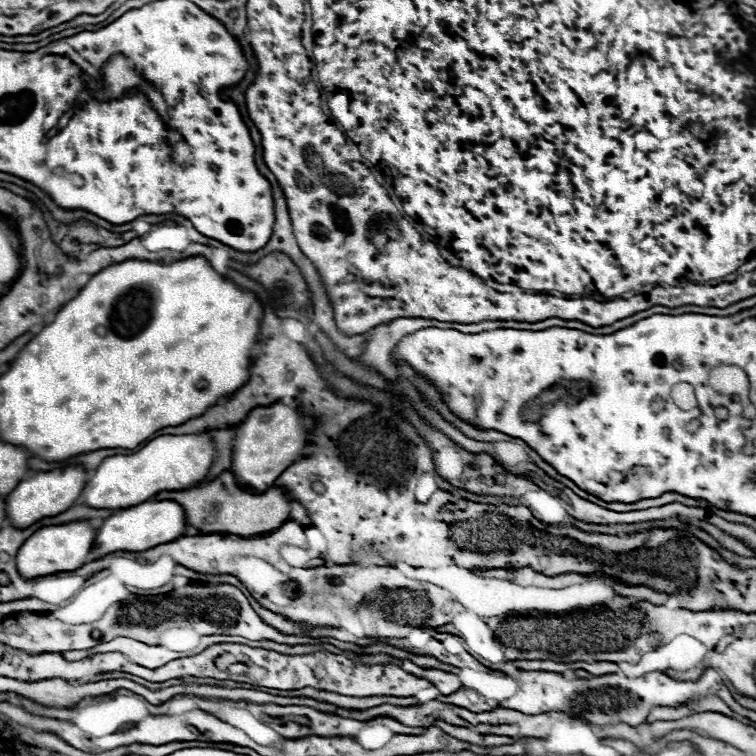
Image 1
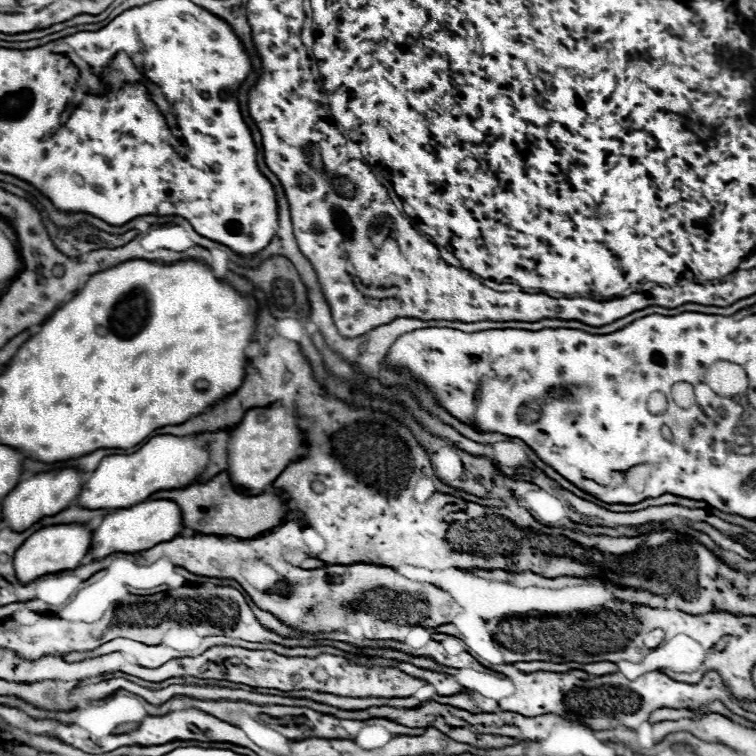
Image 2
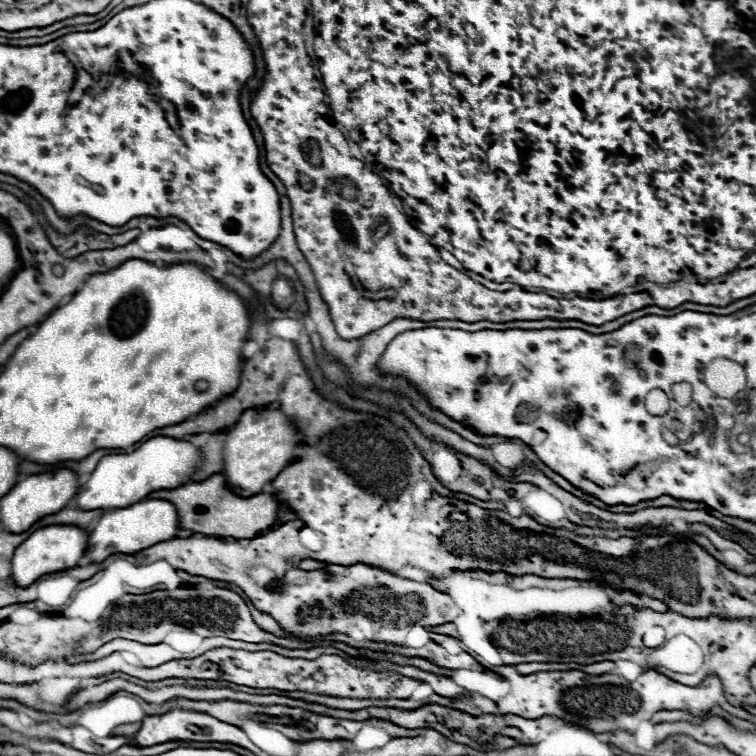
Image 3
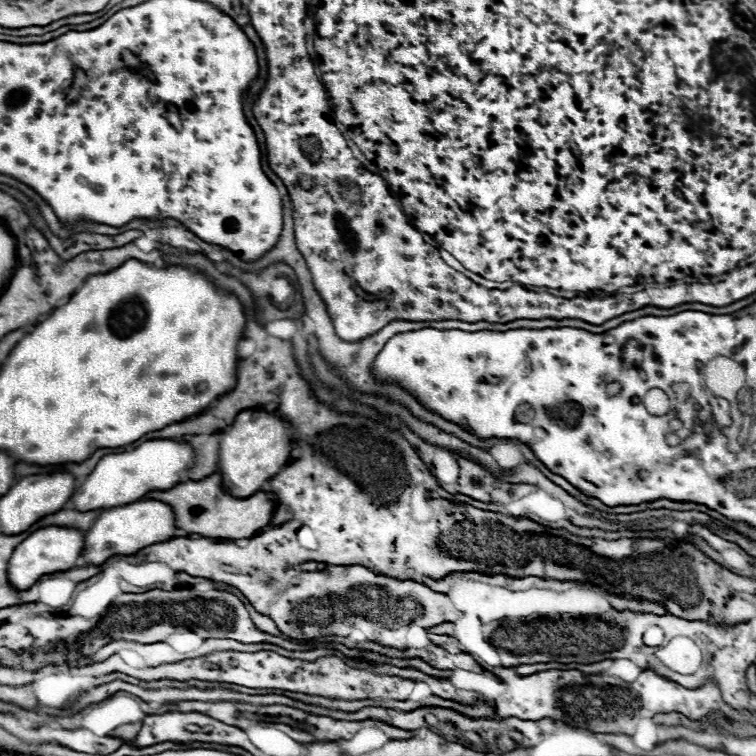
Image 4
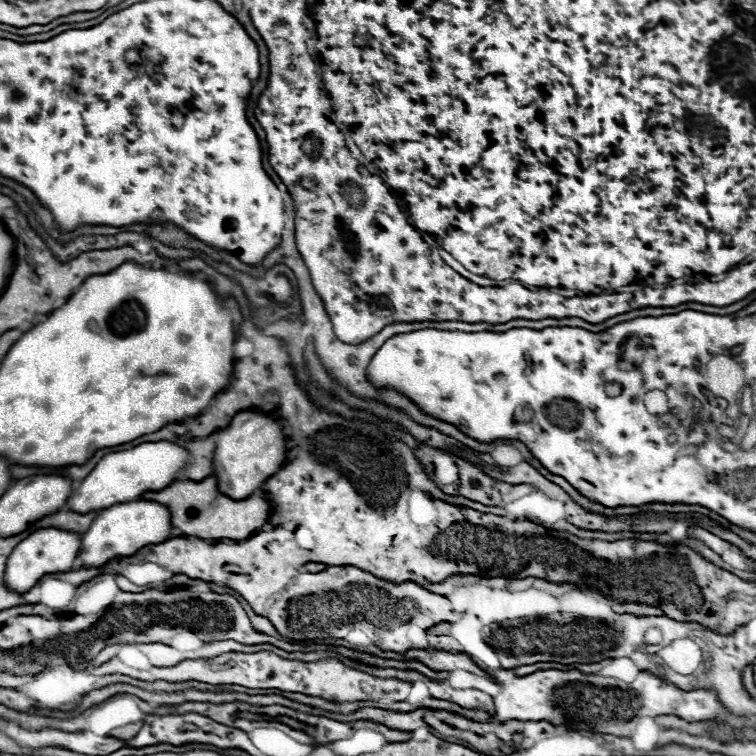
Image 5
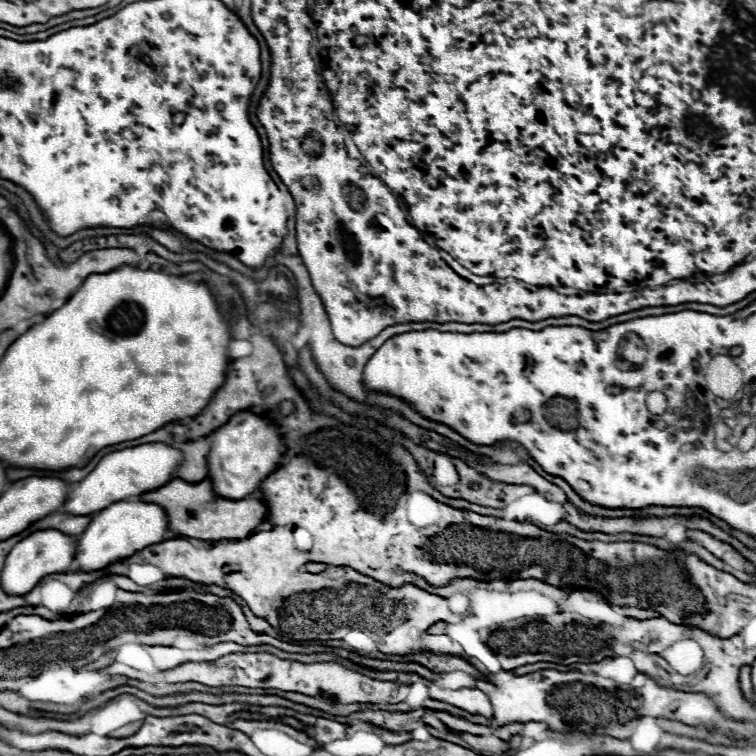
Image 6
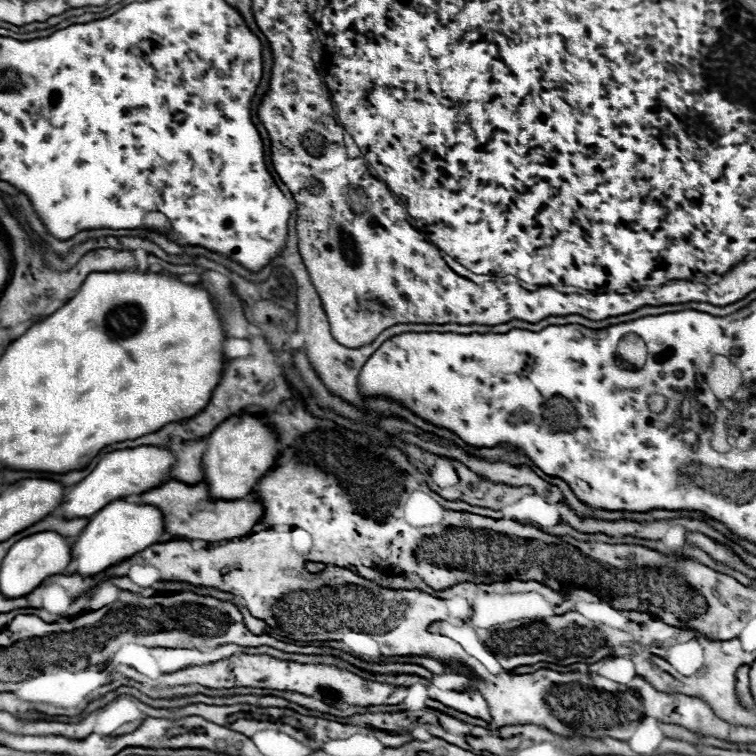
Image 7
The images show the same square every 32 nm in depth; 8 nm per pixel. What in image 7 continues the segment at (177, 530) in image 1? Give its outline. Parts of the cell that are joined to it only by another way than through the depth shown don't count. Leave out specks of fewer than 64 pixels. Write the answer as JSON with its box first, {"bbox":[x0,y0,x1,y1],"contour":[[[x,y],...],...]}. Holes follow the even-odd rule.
{"bbox":[70,500,164,576],"contour":[[[116,500],[108,506],[104,506],[100,512],[96,512],[88,526],[76,536],[72,546],[72,564],[70,570],[80,572],[82,576],[92,576],[108,566],[114,566],[128,556],[134,556],[136,552],[158,544],[164,536],[164,516],[162,512],[152,504],[130,504],[124,500]]]}

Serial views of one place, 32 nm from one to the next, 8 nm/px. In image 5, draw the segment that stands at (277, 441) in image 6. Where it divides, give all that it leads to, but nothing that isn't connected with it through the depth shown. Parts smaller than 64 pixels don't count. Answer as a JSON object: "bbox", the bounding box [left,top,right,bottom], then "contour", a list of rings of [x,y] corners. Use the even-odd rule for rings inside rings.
{"bbox":[214,410,287,500],"contour":[[[254,410],[236,414],[226,428],[216,432],[214,476],[218,478],[218,490],[236,500],[248,498],[282,468],[287,451],[286,436],[278,419]]]}

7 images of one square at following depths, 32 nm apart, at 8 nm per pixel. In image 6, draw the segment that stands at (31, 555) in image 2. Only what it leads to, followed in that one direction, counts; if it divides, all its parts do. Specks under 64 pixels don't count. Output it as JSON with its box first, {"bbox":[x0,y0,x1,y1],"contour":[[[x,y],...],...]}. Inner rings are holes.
{"bbox":[2,530,78,596],"contour":[[[38,530],[38,532],[30,534],[28,538],[20,540],[10,550],[10,554],[4,562],[4,570],[2,570],[2,588],[8,594],[22,596],[24,592],[30,592],[44,576],[66,572],[74,560],[76,546],[78,546],[78,538],[64,534],[60,530]]]}

